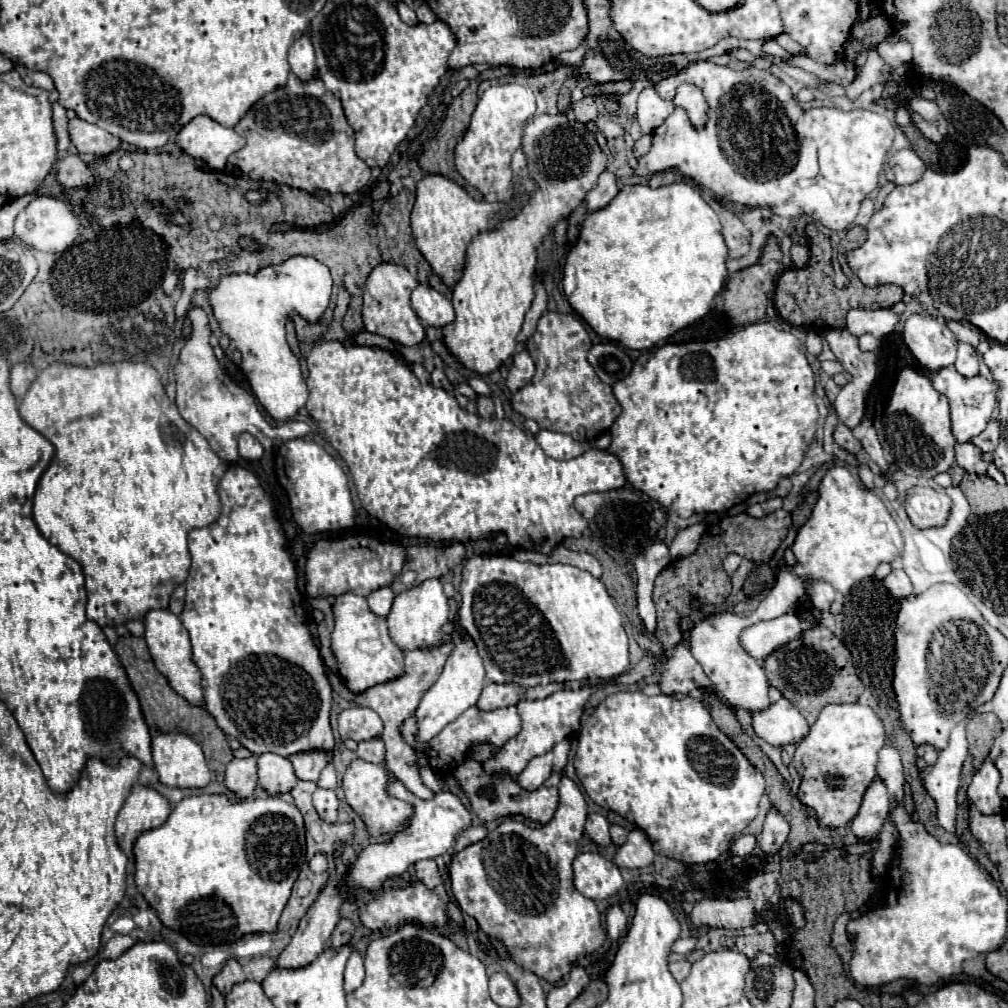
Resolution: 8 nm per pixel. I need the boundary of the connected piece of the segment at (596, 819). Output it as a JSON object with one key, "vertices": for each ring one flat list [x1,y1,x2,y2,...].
{"vertices":[[589,814,589,816,587,816,585,832,587,832,589,838,591,838,593,842,597,842,599,846,609,846,609,844,611,844,609,822,607,822,607,818,601,816,601,814]]}

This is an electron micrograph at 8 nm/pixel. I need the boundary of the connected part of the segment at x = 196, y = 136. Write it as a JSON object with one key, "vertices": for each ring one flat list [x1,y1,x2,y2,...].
{"vertices":[[195,116,189,124,185,124,185,126,177,132,175,142,179,144,179,148,181,148,185,154,189,154,189,156,193,156,193,158,205,160,211,170,223,170,227,158,229,158,233,152,237,152,237,150,241,150,241,148,245,146,245,138,243,138,243,136,239,136,233,128,223,128,221,124,217,124,217,122,211,120,209,116]]}

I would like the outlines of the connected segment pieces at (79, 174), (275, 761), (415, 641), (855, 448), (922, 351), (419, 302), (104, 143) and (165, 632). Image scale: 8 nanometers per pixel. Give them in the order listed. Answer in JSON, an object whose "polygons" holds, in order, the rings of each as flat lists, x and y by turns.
{"polygons":[[[63,156,55,162,57,182,65,188,85,188,93,182,91,168,79,156]],[[279,754,257,756,257,772,259,772,259,786,269,794,289,792,299,782,291,762]],[[439,578,425,580,423,584,397,594,393,600,391,612,387,614,389,634,401,650,415,650,415,648,439,644,441,642,441,626,447,620,449,620,449,604,447,604,447,596,443,592,443,584]],[[837,424,837,428,835,428,833,436,835,436,835,442,837,442,841,448,845,448,847,452,857,454,857,452,861,452,861,450,863,450,861,442,859,442,859,440,853,436,851,428,847,428,845,424]],[[913,314,903,328,903,340,911,354,931,372,953,366,957,340,953,332,931,316]],[[419,284,411,294,411,306,425,326,443,328,453,322,455,312,451,302,429,284]],[[79,118,69,120,69,136,71,136,71,144,77,148,79,154,95,154,95,156,109,154,121,146,119,138]],[[149,610,145,614,145,640,155,666,159,672,163,672,163,676,167,676,171,688,175,688,175,692,179,692,179,696,183,696,189,704,203,706,205,698,201,688,201,672,199,666,191,660,191,642,179,616,169,610]]]}

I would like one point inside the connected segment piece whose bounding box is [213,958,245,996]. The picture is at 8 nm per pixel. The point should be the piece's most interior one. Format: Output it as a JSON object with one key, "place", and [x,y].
{"place":[232,973]}

